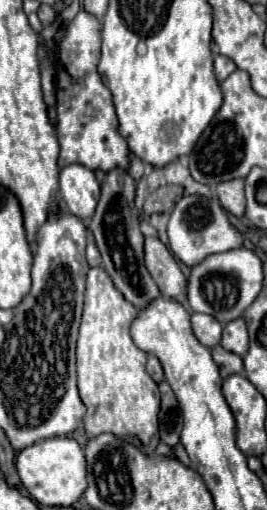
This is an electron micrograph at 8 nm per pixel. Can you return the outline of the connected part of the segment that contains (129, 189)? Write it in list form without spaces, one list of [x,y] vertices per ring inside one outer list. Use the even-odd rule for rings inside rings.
[[[117,168],[107,172],[101,186],[97,212],[89,224],[89,230],[95,236],[107,274],[111,276],[115,288],[125,296],[125,300],[129,300],[135,308],[143,308],[149,300],[159,296],[159,288],[143,264],[143,234],[139,230],[139,212],[135,208],[135,186],[125,170]]]

